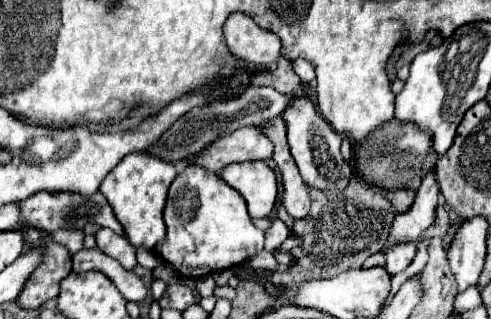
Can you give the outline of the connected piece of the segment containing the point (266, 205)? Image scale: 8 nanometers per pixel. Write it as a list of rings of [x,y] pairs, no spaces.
[[[265,160],[229,164],[219,176],[245,198],[251,218],[265,218],[271,214],[277,200],[277,178]]]

